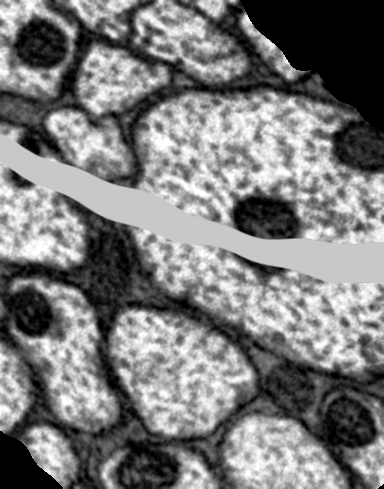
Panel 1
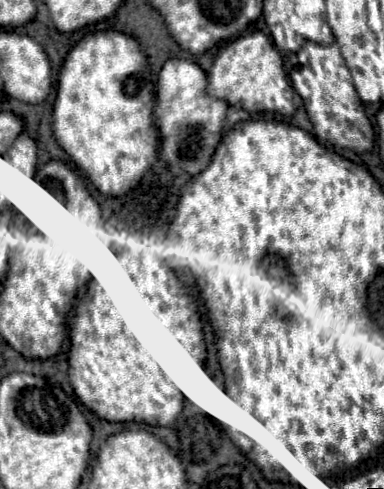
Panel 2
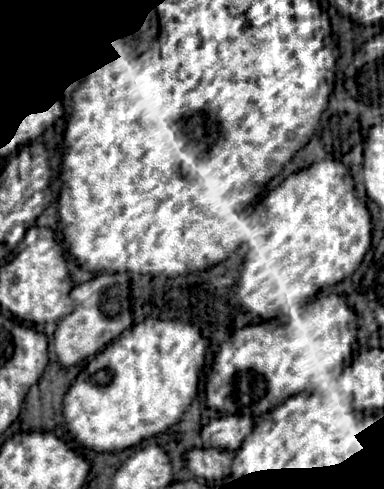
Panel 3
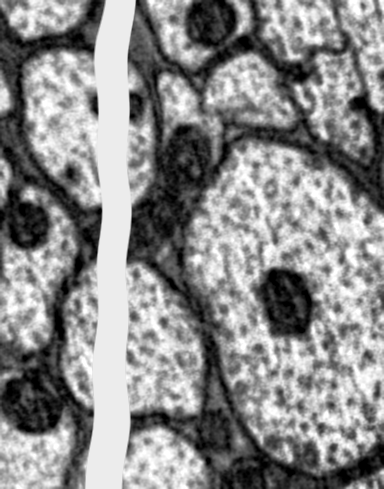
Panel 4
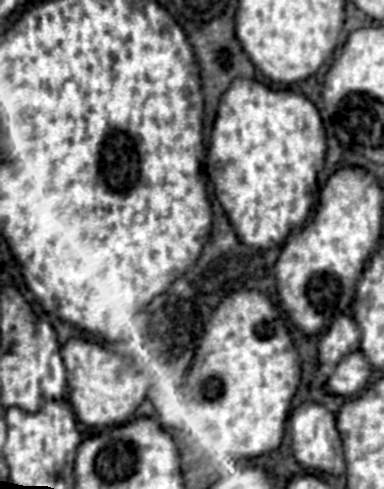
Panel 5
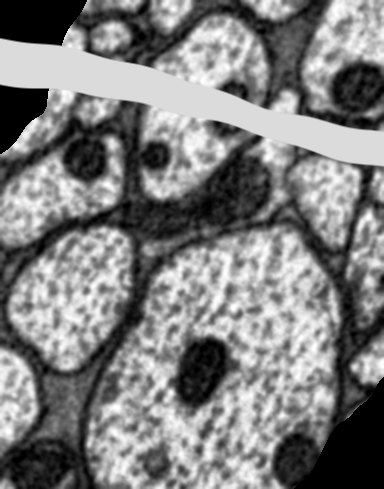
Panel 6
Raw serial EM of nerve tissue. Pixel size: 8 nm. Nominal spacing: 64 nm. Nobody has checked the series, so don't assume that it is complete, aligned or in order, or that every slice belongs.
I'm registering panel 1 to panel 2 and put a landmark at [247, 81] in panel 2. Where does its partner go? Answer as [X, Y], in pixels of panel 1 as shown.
[115, 88]

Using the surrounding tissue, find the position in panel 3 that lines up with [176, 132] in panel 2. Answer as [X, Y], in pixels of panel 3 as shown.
[117, 317]

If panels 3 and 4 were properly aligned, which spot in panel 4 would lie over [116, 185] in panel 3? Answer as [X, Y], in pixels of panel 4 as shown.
[293, 210]

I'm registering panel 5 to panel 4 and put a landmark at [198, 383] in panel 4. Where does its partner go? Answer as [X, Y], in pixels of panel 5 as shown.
[227, 109]

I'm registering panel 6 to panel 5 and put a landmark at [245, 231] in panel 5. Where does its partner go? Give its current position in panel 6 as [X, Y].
[126, 247]

